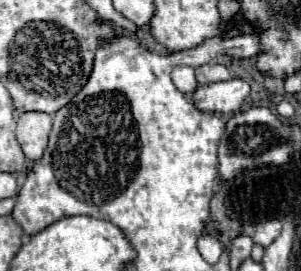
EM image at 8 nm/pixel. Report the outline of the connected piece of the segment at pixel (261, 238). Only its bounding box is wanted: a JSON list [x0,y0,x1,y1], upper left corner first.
[240,220,282,248]

